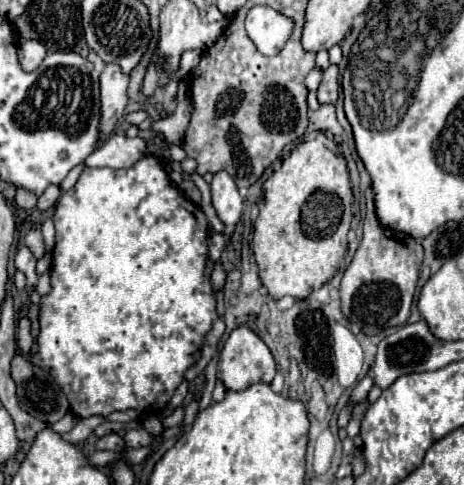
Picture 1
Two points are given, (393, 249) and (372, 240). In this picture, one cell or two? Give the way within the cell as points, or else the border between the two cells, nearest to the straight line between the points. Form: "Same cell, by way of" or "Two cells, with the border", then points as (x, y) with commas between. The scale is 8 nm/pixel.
Same cell, by way of (383, 245)

